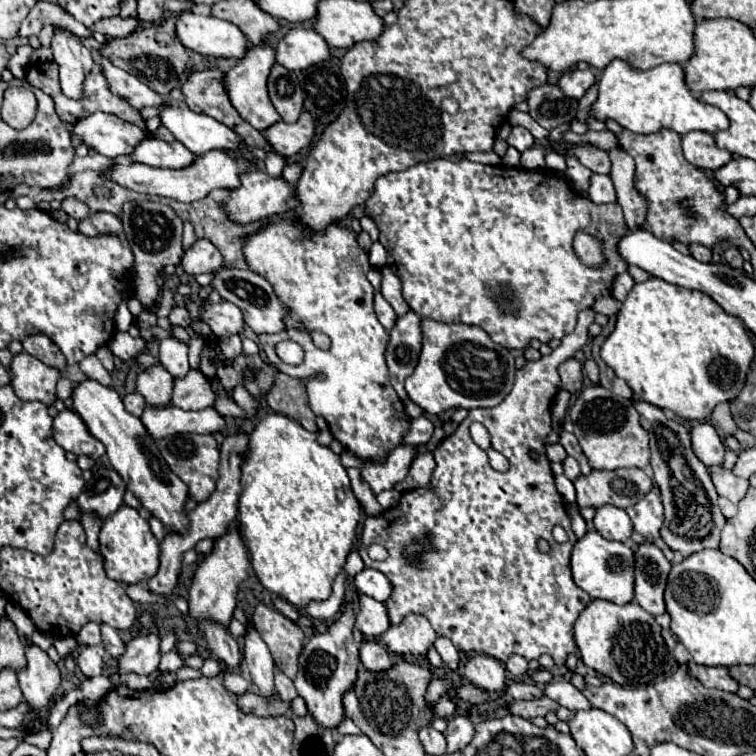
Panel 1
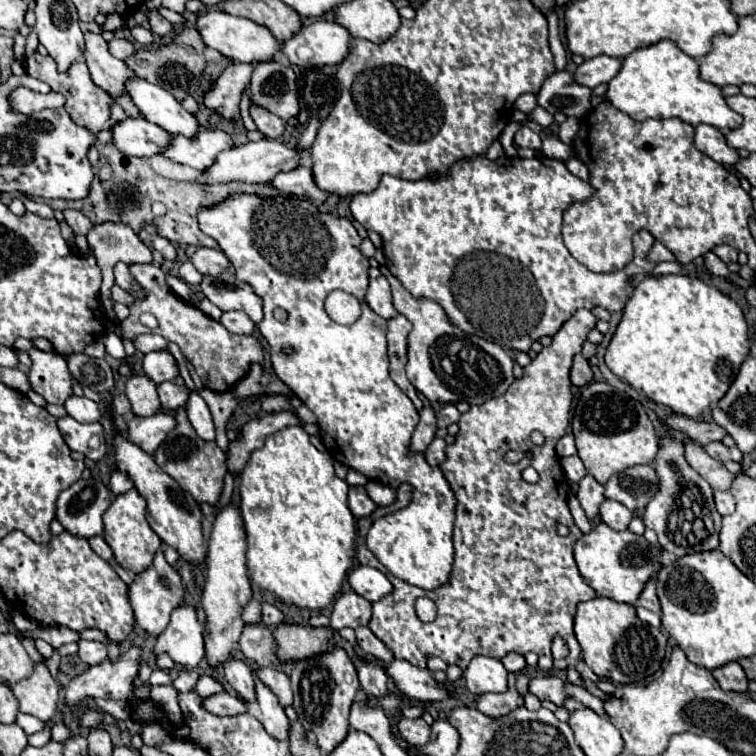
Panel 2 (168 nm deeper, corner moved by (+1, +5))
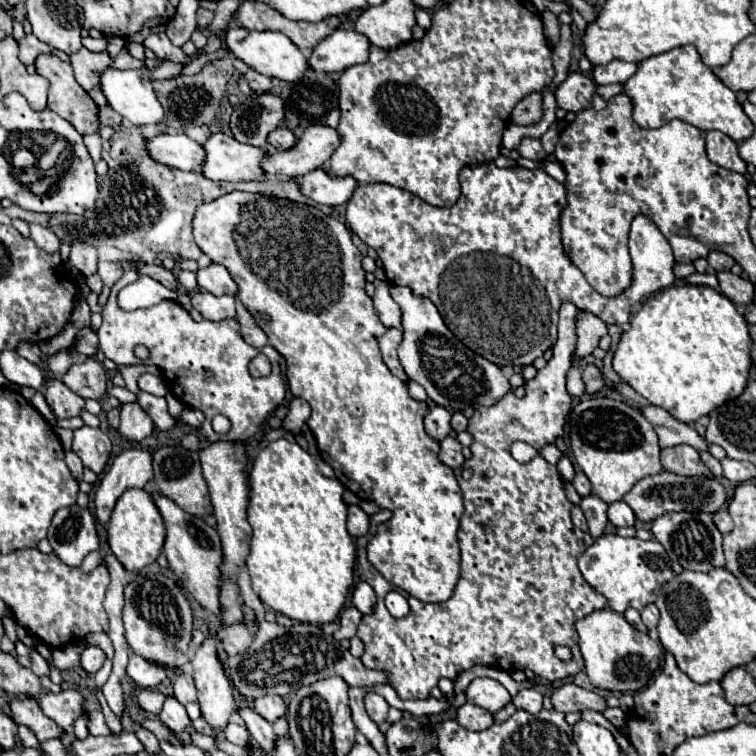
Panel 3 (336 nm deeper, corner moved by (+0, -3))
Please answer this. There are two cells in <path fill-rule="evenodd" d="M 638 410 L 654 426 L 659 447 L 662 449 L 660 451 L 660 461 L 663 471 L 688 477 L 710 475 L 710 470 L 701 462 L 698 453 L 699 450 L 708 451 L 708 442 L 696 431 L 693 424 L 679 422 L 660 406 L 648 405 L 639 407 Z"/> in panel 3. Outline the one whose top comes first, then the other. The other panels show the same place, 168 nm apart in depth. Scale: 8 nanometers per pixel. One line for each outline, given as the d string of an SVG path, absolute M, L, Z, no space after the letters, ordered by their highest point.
M648 405L639 407L638 410L654 426L661 449L687 444L697 451L708 451L708 442L696 431L693 424L679 422L660 406Z
M687 444L662 448L660 461L666 472L688 477L710 475L710 470L701 462L698 451Z

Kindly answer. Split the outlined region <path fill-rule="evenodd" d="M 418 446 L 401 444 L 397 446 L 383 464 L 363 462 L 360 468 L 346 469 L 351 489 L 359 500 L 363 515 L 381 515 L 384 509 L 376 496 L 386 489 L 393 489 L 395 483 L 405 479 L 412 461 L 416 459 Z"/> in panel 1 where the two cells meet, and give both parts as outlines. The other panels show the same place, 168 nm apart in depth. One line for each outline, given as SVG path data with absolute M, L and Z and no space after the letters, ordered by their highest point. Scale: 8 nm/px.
M397 446L383 464L363 462L359 468L361 478L369 484L377 496L381 491L393 489L395 483L405 479L412 461L416 459L418 446Z
M350 468L346 470L353 495L355 495L357 500L359 500L359 505L361 505L363 515L381 515L384 509L377 502L376 495L373 493L371 487L369 487L369 484L361 478L359 468Z

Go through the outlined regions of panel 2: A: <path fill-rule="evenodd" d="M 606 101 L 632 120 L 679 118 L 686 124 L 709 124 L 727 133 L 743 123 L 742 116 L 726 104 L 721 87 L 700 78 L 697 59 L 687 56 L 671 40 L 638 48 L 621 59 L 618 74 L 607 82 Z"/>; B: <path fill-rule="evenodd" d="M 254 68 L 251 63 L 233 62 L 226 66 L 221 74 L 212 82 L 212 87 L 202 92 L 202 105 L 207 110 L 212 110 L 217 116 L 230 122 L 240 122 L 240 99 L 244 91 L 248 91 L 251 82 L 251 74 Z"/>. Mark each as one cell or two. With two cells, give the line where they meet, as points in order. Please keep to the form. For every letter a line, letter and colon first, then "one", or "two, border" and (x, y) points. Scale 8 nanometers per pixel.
A: one
B: one

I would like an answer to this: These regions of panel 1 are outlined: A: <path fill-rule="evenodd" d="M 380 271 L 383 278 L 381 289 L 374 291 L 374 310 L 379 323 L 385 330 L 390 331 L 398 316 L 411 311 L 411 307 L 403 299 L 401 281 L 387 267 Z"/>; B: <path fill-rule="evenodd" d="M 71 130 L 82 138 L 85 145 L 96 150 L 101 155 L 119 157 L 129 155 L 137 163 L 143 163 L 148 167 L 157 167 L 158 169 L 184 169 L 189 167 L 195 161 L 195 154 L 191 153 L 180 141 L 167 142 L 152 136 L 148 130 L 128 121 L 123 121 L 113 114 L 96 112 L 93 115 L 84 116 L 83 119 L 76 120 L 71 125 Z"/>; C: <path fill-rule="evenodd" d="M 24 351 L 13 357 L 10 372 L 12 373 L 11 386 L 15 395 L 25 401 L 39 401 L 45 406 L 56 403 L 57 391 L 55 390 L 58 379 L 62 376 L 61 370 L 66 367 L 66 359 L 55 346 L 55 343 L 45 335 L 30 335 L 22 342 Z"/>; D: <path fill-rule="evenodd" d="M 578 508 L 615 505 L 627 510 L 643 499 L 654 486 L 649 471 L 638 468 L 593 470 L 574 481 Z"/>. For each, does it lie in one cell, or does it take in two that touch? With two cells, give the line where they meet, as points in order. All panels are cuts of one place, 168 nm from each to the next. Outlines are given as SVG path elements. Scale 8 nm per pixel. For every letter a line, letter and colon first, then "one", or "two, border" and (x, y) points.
A: two, border (380, 290), (382, 297), (398, 315)
B: two, border (152, 137), (142, 139), (134, 147), (130, 155)
C: two, border (24, 351), (42, 361), (60, 370)
D: one

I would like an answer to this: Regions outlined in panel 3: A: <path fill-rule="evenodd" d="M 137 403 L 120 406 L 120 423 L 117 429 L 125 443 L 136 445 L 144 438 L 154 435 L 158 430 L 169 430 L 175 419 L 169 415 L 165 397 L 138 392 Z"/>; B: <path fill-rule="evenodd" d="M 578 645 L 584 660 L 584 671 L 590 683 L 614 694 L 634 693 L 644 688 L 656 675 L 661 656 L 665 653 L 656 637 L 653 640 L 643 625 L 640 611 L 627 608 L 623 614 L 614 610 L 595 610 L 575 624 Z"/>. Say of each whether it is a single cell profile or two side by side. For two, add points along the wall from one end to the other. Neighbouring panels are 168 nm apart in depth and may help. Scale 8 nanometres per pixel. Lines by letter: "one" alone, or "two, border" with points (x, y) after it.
A: two, border (137, 402), (153, 424), (155, 430)
B: two, border (623, 614), (622, 616), (631, 625), (640, 631), (648, 632)

